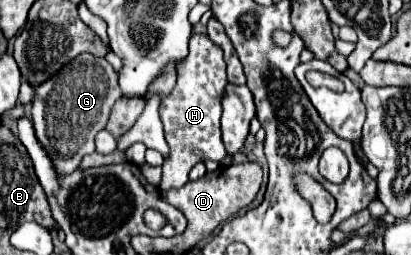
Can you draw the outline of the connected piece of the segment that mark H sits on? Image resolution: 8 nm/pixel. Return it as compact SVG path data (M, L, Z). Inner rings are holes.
M194 33L190 37L188 57L184 57L178 63L176 73L178 73L176 87L172 89L170 95L162 99L160 105L160 119L170 147L170 153L162 163L162 181L158 185L160 191L178 189L186 185L188 171L198 161L214 159L220 163L226 157L226 149L220 139L220 113L222 113L220 97L224 87L228 85L222 49L214 45L206 35Z

